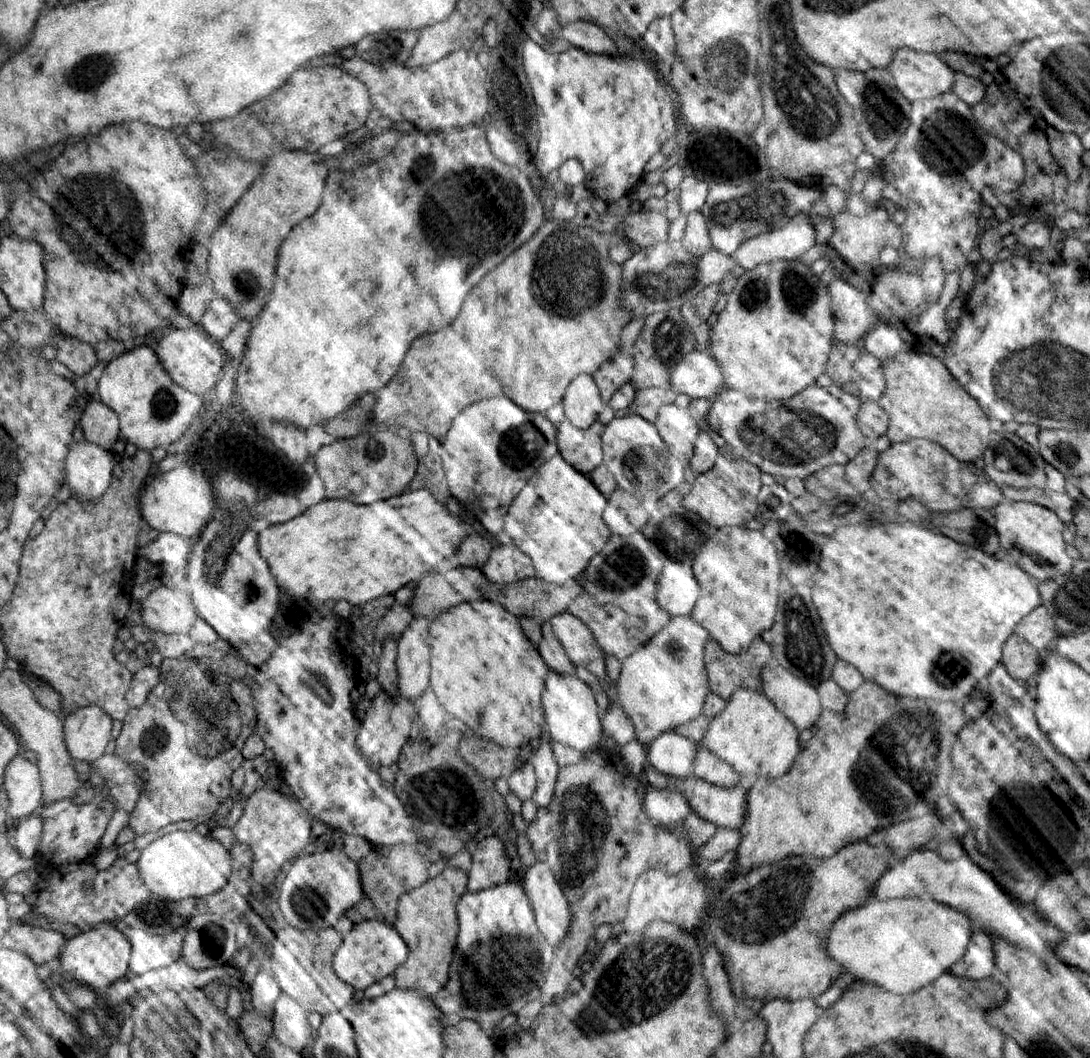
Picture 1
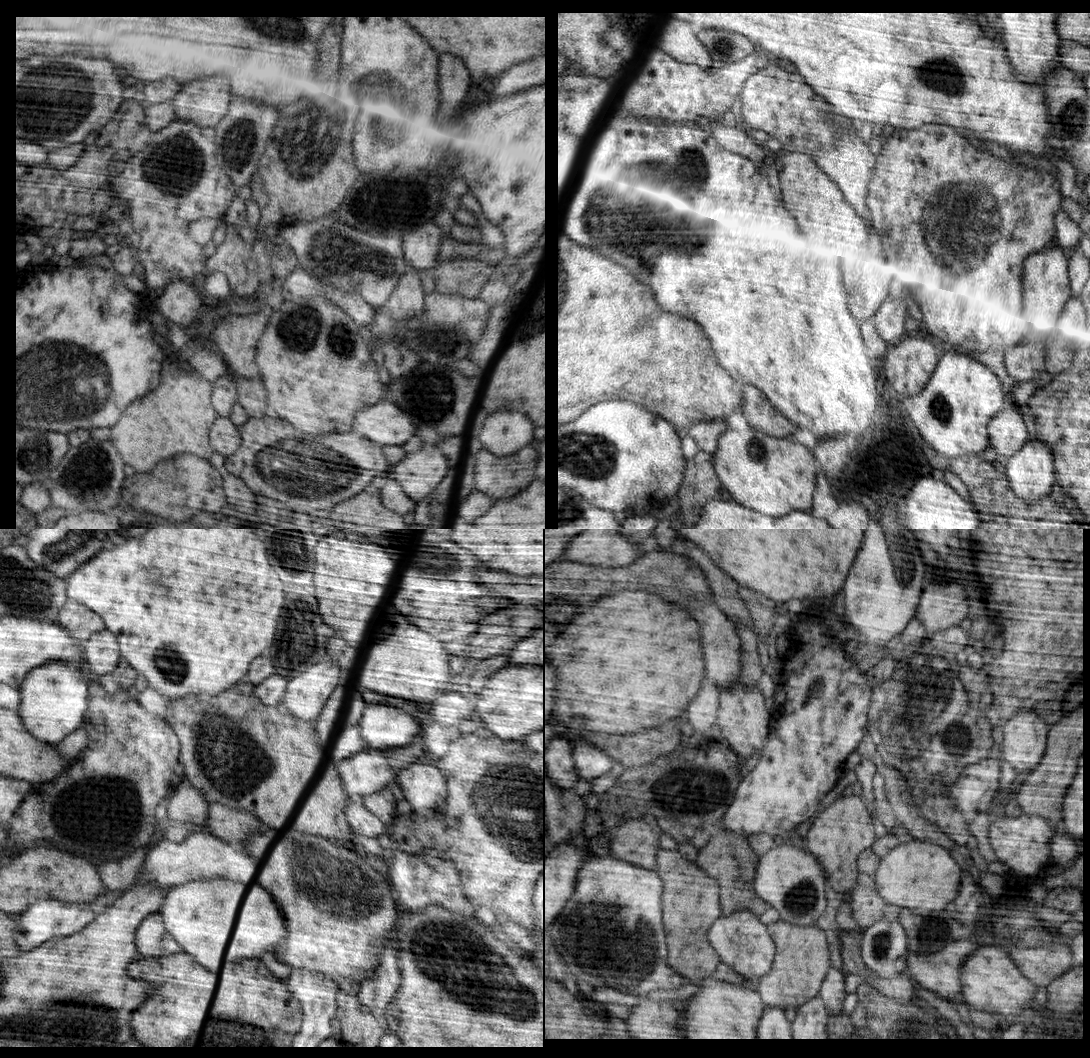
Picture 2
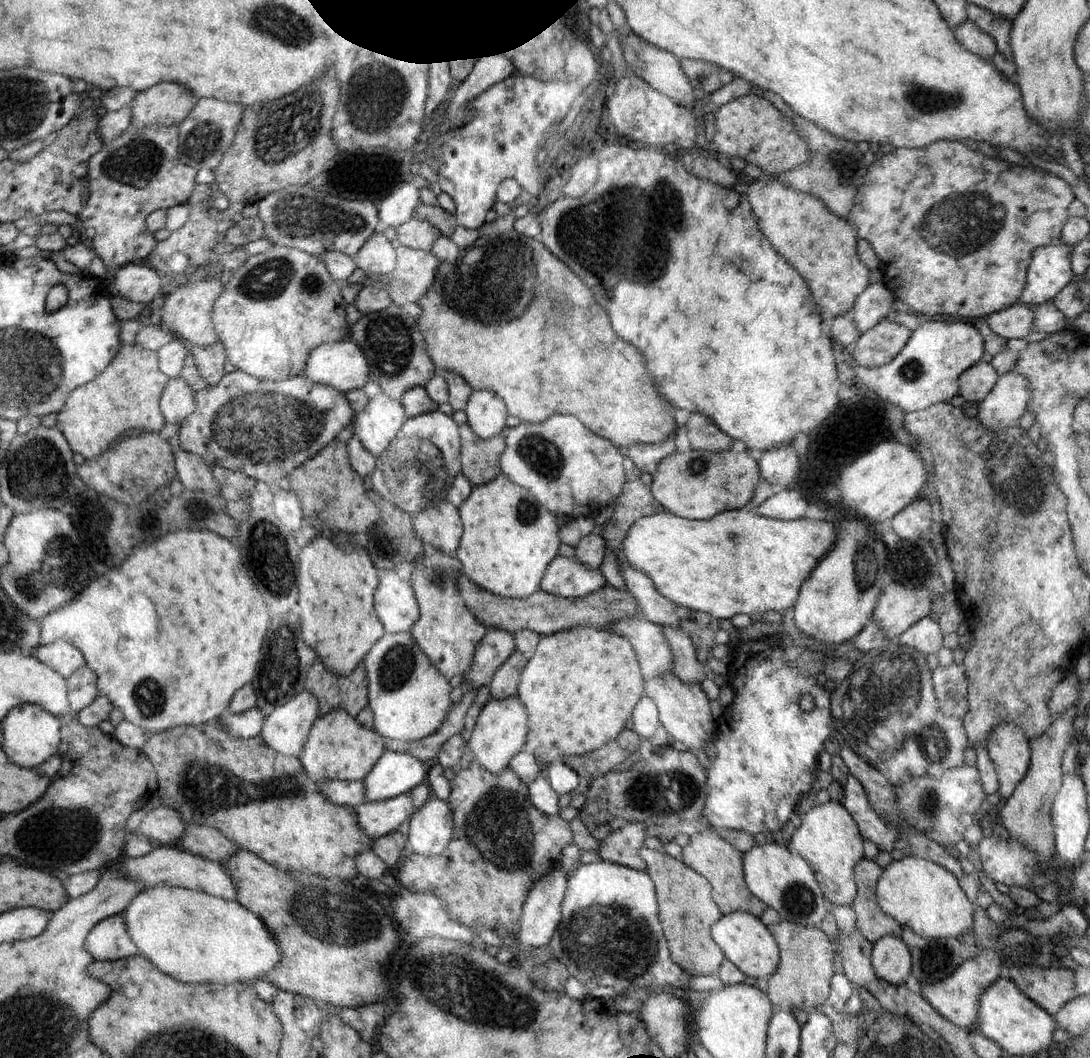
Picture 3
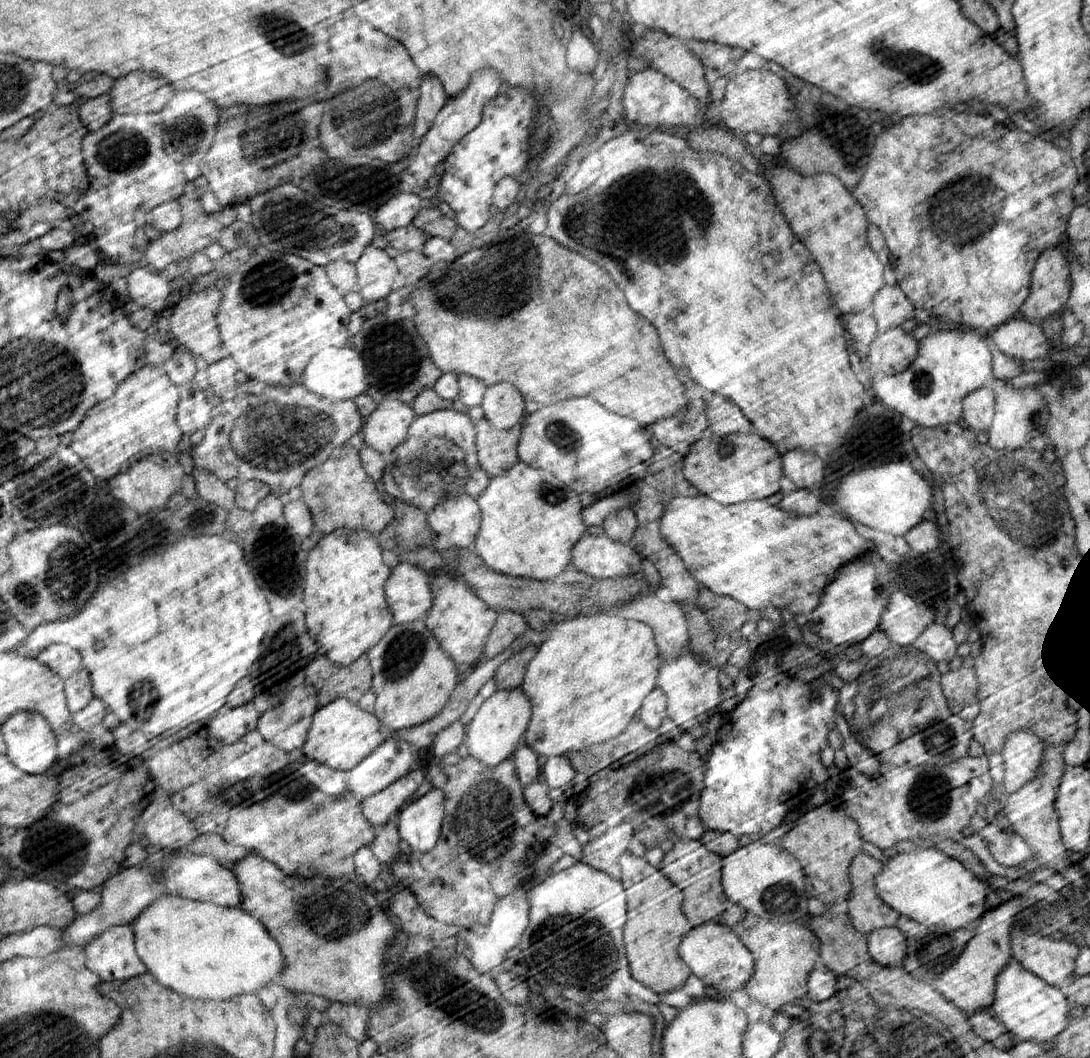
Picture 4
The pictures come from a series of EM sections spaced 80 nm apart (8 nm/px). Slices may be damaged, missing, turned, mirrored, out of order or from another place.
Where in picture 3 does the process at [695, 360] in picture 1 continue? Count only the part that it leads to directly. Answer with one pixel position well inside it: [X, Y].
[342, 365]

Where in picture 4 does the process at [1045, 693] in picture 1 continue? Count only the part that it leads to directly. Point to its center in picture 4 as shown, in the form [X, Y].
[31, 745]

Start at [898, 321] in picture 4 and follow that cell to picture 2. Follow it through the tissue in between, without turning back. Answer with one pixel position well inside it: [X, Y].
[889, 322]

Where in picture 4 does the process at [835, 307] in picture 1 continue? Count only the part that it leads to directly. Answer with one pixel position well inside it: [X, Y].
[193, 321]

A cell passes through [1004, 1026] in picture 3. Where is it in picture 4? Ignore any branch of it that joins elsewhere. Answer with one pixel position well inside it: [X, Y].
[1035, 1013]

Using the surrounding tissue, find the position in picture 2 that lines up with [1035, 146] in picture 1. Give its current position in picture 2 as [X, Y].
[95, 165]

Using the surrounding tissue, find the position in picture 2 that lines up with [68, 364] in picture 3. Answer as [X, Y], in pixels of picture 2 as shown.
[120, 381]

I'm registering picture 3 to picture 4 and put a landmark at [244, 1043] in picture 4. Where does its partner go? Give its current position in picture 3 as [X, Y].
[247, 1037]

